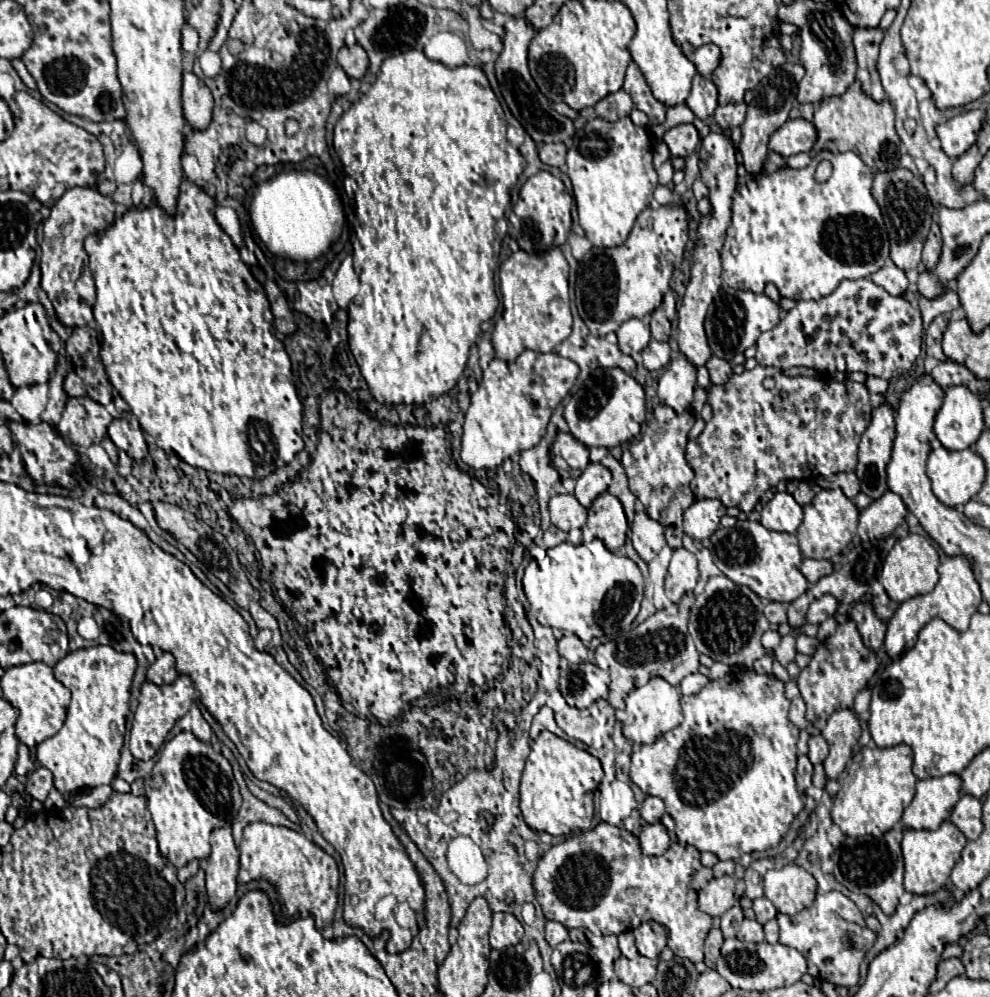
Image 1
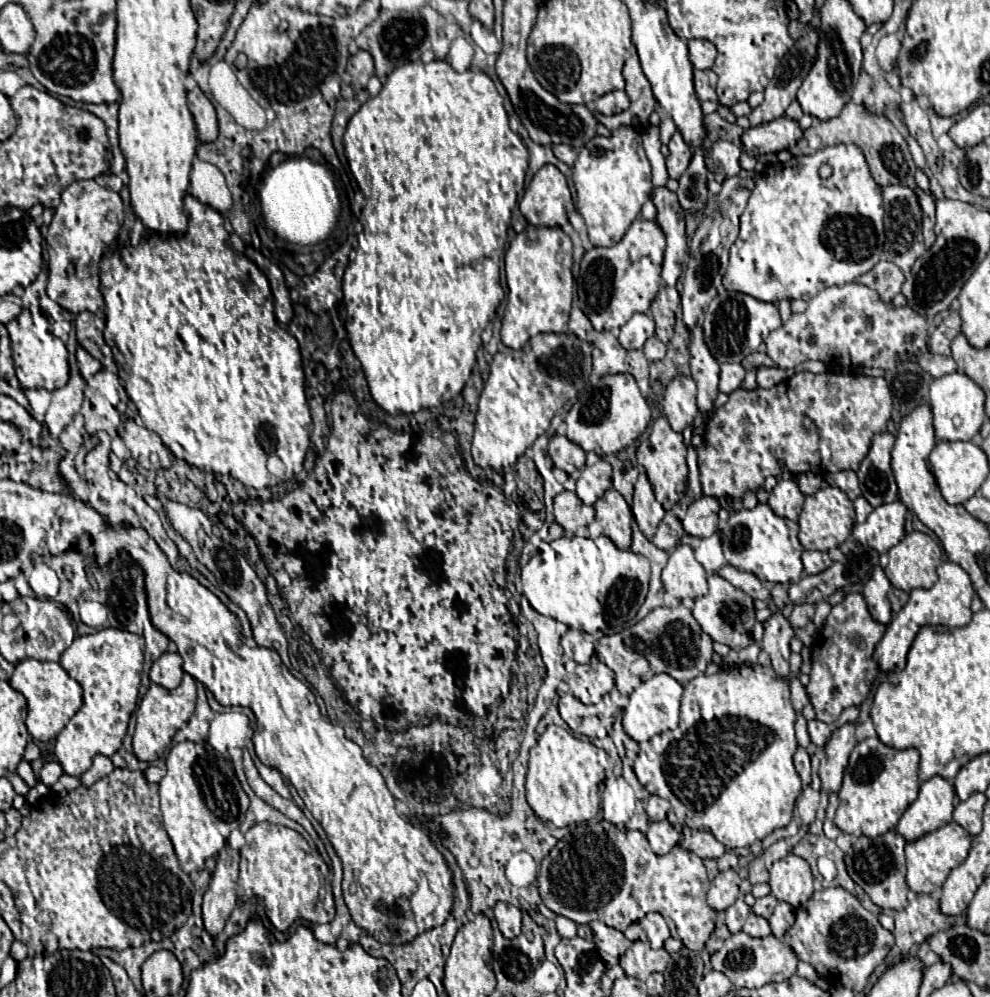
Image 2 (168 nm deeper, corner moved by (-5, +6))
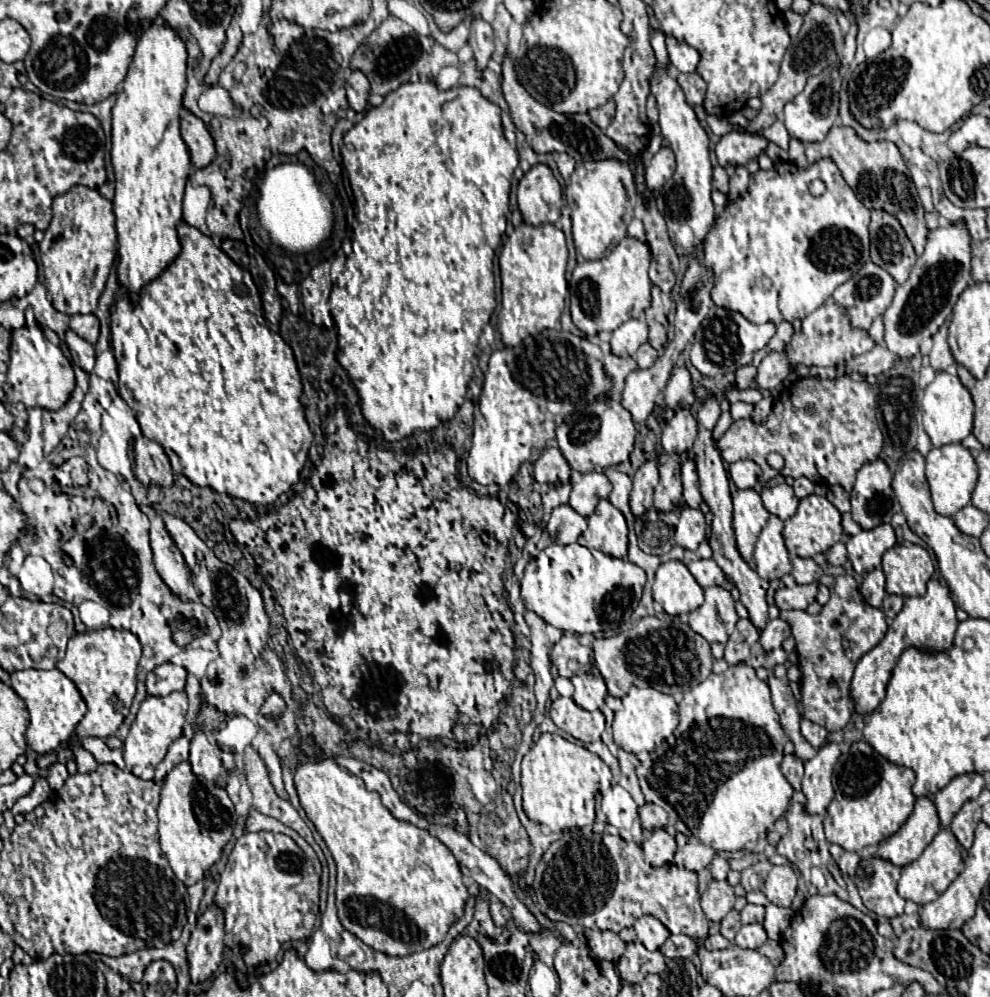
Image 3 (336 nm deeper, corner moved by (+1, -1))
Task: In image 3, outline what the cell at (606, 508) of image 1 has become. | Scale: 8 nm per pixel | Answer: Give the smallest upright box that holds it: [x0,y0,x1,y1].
[581,499,628,557]

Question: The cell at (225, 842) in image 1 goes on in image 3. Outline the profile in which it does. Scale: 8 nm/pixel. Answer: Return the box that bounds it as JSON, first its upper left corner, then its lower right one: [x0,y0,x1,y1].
[187,903,225,981]

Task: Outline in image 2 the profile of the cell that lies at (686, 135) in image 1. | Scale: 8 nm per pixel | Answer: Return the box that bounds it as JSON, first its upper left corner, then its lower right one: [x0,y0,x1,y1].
[667,132,691,180]

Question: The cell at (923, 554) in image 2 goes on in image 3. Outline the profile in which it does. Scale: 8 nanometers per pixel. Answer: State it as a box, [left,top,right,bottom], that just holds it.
[883,545,935,597]

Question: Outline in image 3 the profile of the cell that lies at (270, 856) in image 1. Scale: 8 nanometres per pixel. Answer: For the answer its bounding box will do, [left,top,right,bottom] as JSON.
[215,833,319,971]

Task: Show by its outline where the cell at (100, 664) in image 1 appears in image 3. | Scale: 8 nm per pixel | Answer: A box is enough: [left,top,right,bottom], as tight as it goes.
[57,627,141,737]

